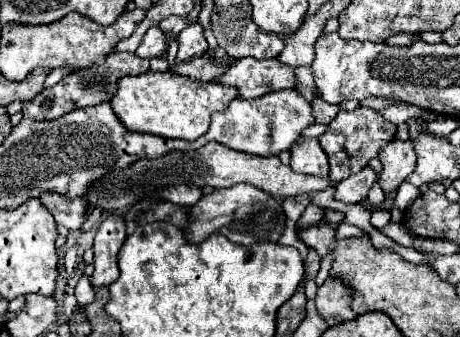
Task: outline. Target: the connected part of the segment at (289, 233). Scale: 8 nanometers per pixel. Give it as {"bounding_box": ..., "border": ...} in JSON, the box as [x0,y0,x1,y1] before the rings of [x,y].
{"bounding_box":[281,222,307,260],"border":[[[287,222],[287,228],[285,228],[283,236],[281,236],[281,244],[283,244],[283,246],[295,246],[295,248],[301,252],[301,258],[305,260],[305,256],[307,256],[307,248],[305,248],[305,244],[297,238],[297,234],[295,234],[295,224]]]}

